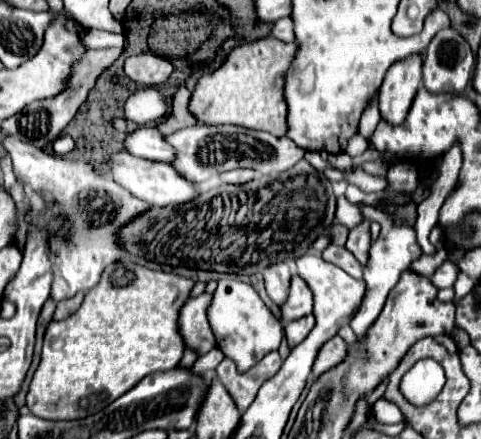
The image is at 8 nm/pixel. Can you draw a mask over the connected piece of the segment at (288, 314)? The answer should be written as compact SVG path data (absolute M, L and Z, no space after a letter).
M293 273L289 299L281 307L283 319L285 321L295 321L299 317L309 315L311 311L313 311L313 293L309 293L309 287L305 285L305 281L301 281L301 277L297 277L297 273Z

